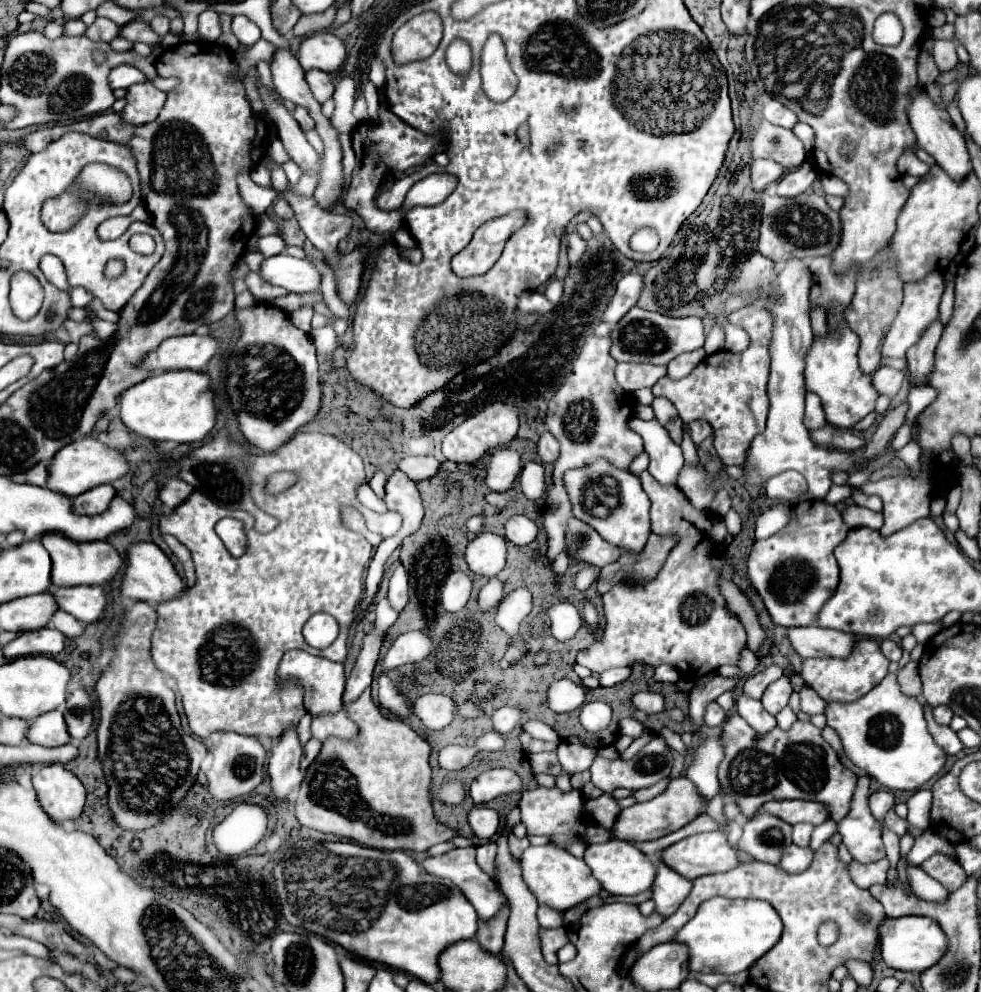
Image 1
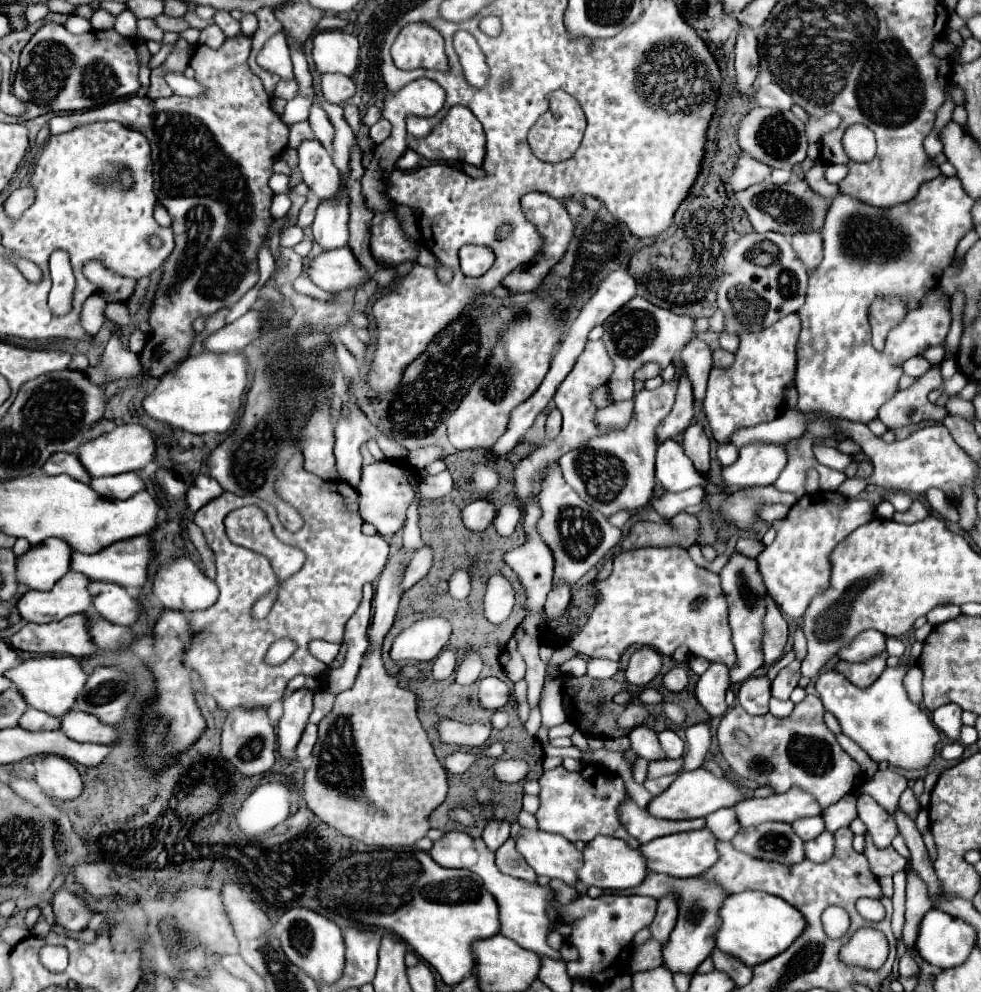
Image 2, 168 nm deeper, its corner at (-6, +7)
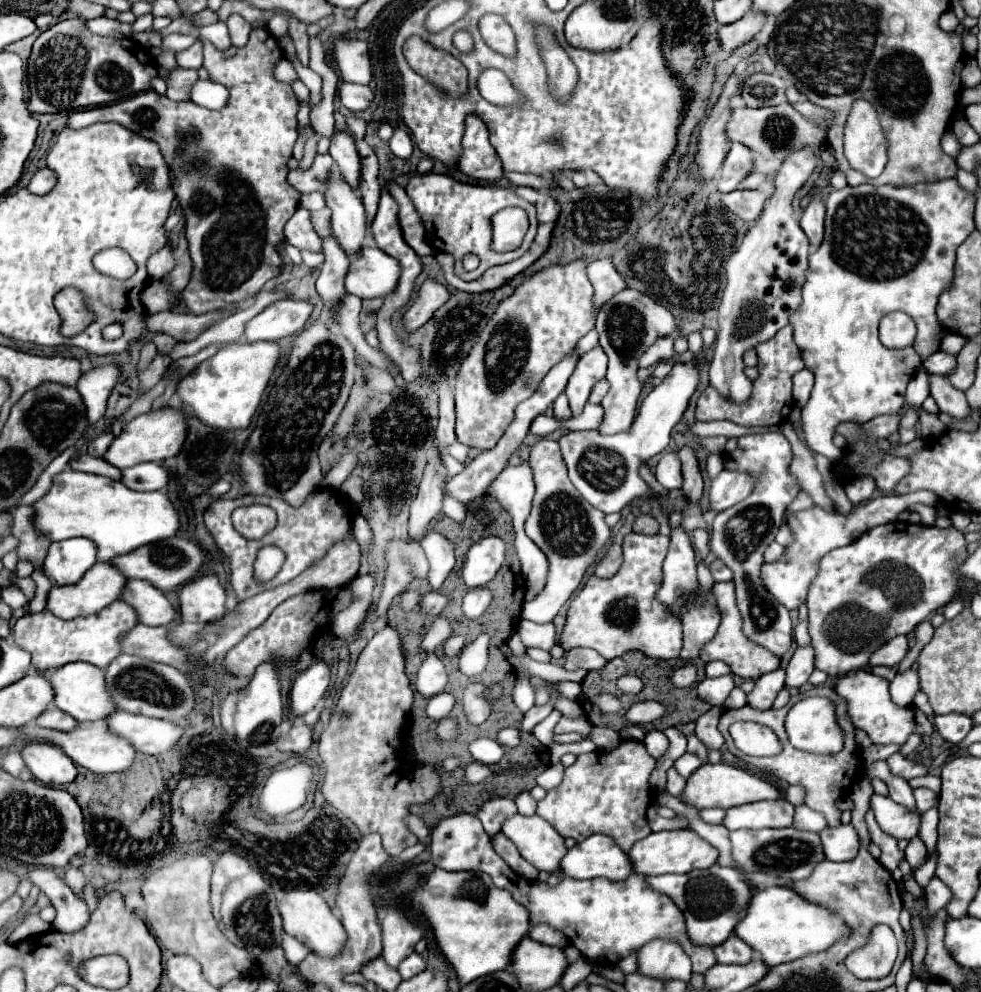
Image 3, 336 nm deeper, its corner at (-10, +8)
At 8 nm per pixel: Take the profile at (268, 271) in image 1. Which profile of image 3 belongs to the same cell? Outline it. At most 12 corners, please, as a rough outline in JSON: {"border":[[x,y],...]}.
{"border":[[363,246],[345,274],[345,290],[383,298],[399,278],[395,258]]}

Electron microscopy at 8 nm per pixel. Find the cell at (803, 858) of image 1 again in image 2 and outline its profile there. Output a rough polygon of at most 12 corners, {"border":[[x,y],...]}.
{"border":[[823,831],[805,843],[807,859],[823,863],[835,853],[835,837]]}

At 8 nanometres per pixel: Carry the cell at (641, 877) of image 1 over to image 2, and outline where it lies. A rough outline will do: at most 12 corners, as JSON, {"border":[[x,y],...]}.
{"border":[[595,837],[583,849],[579,881],[629,889],[645,879],[639,849]]}

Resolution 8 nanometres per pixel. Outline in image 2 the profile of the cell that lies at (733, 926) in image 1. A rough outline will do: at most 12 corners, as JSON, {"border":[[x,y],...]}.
{"border":[[763,891],[729,895],[717,949],[749,967],[805,931],[793,905]]}

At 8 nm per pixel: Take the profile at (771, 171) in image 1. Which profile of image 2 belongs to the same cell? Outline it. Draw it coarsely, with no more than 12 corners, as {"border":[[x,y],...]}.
{"border":[[741,155],[731,173],[733,191],[765,181],[771,167]]}

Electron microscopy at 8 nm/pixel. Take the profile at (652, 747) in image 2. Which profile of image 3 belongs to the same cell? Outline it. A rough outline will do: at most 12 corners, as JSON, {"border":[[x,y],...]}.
{"border":[[685,754],[675,762],[681,776],[689,778],[701,766],[695,754]]}

